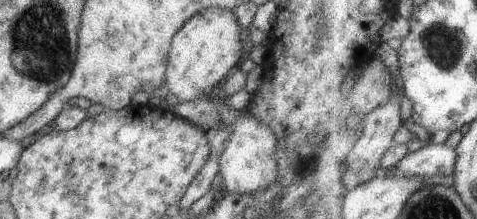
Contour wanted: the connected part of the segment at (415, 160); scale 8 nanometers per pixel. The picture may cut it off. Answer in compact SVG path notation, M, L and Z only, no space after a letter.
M428 142L423 148L410 152L395 168L391 175L412 176L450 176L455 175L459 153L446 144Z

